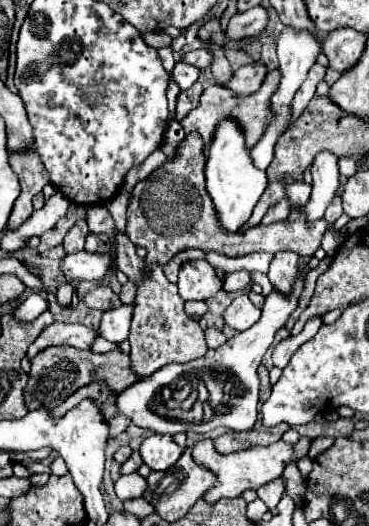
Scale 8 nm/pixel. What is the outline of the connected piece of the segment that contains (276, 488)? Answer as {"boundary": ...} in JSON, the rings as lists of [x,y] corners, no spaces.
{"boundary":[[[275,478],[273,482],[267,482],[265,486],[261,486],[257,490],[257,494],[267,504],[267,510],[273,510],[277,506],[277,502],[281,500],[283,490],[285,490],[285,480],[283,478]]]}

